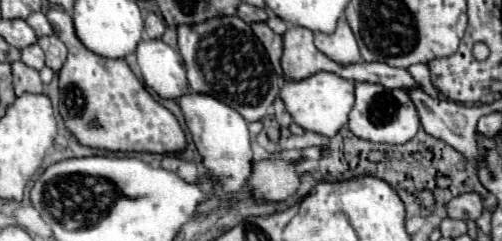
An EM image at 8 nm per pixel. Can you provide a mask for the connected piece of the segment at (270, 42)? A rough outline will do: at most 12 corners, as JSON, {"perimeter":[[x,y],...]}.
{"perimeter":[[253,23],[255,37],[265,45],[275,73],[281,75],[281,35],[265,23]]}

